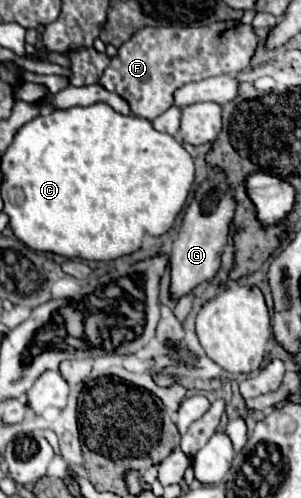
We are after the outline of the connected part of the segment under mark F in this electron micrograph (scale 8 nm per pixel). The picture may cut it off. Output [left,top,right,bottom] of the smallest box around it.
[98,22,258,120]

